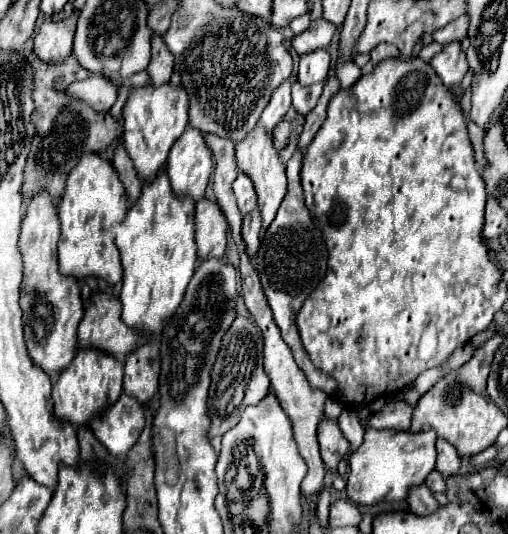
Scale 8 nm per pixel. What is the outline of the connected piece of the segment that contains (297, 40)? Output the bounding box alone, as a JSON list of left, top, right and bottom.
[292,19,336,55]

